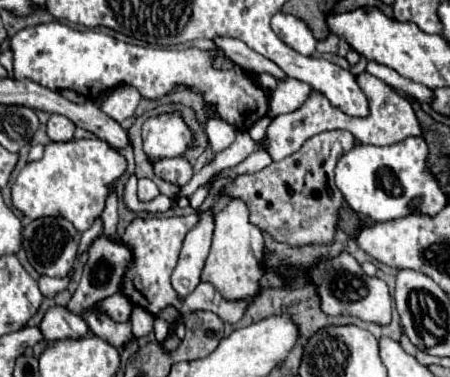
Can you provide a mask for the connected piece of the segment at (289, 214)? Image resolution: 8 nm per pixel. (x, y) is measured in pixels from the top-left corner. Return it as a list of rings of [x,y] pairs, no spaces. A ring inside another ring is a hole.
[[[323,131],[307,139],[303,147],[287,159],[273,161],[257,173],[239,175],[225,193],[243,199],[249,205],[251,223],[261,231],[269,231],[277,241],[287,241],[291,245],[331,243],[337,215],[343,205],[343,195],[333,181],[333,169],[337,159],[353,145],[355,137],[349,131]]]

